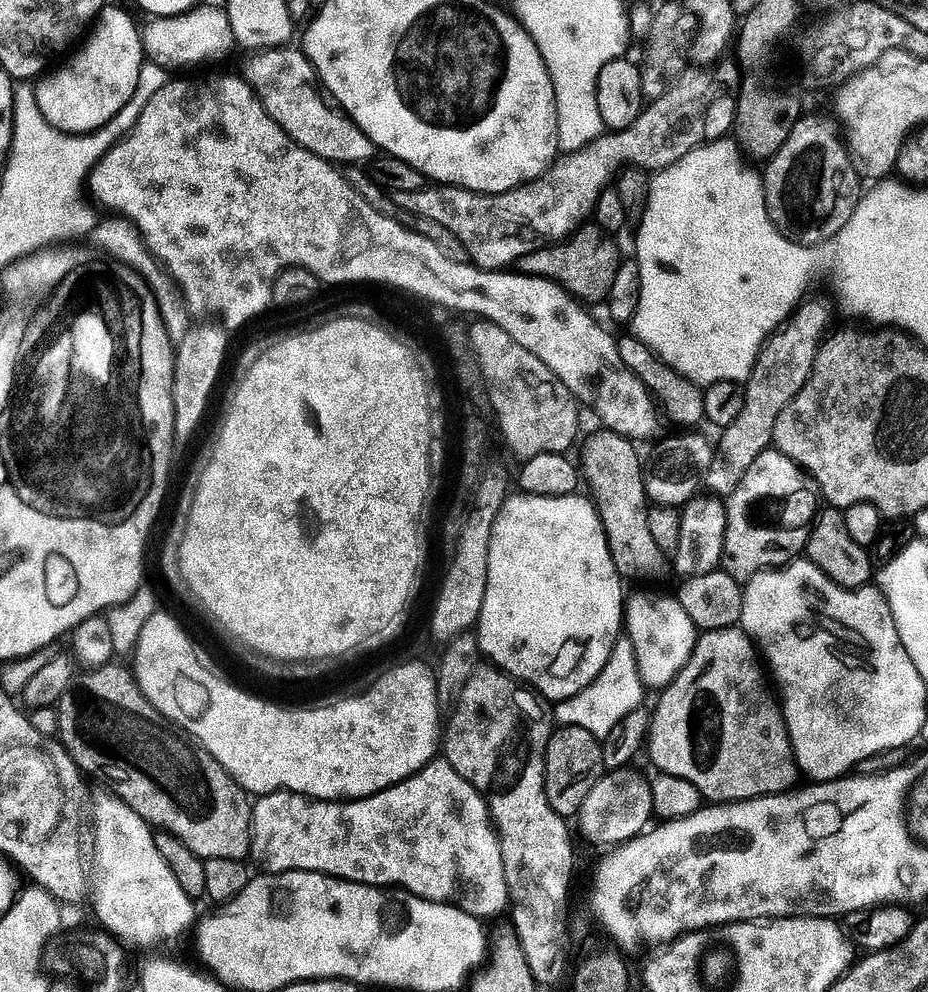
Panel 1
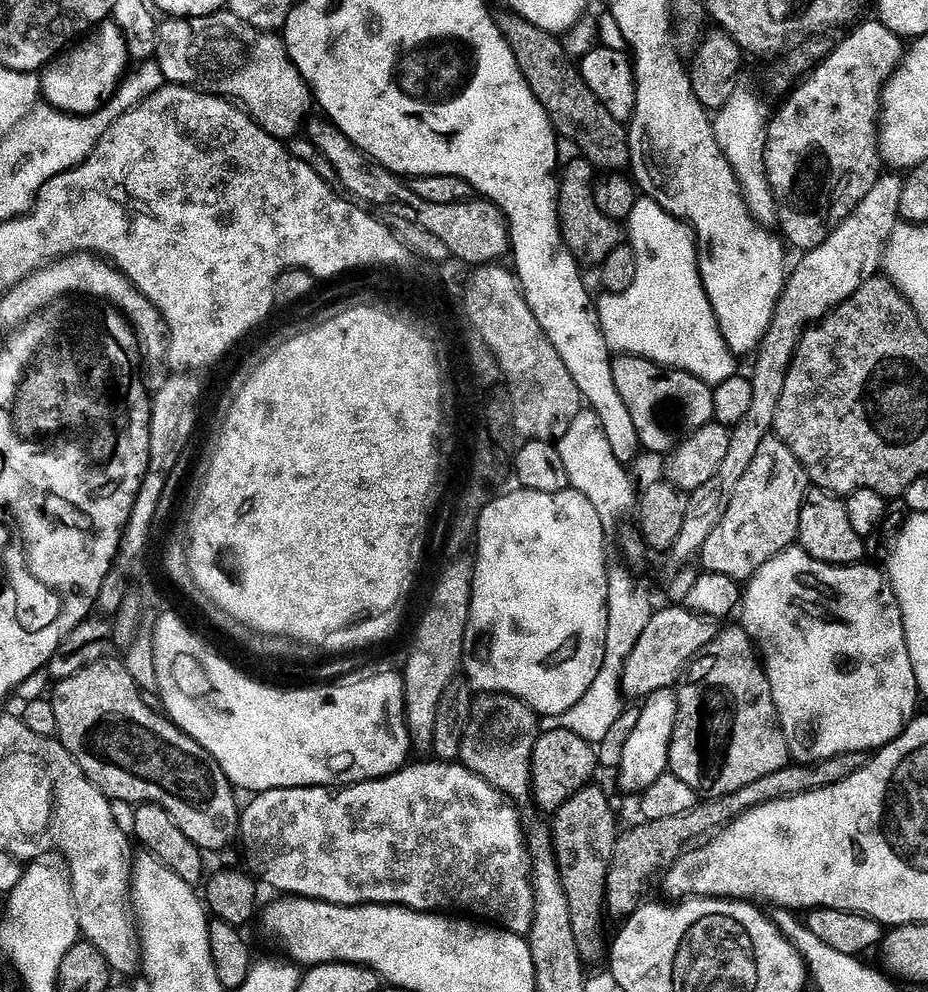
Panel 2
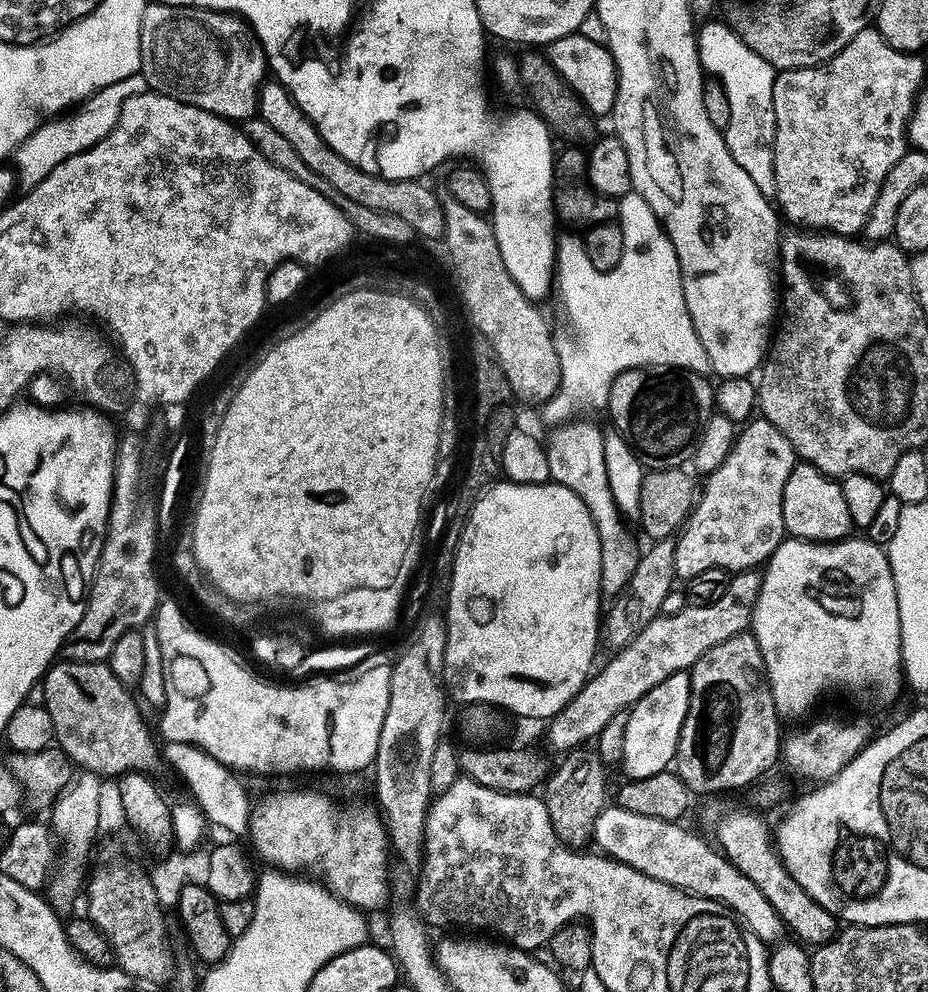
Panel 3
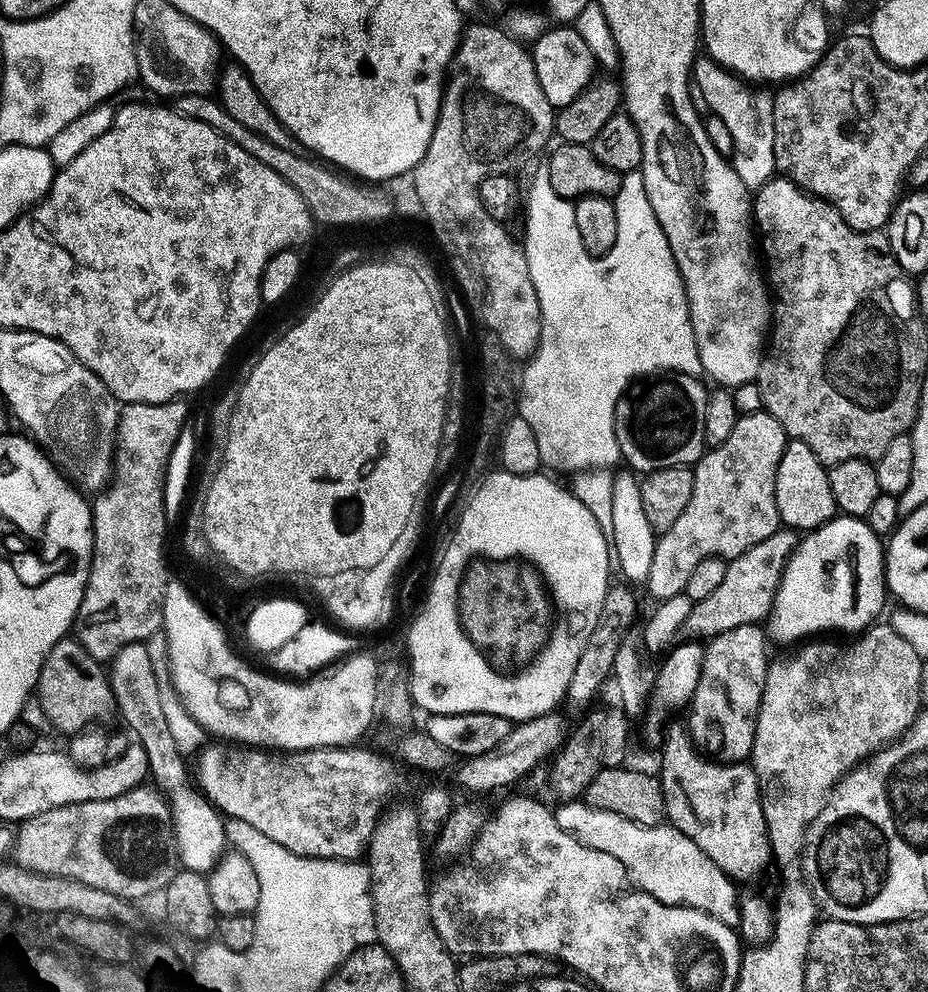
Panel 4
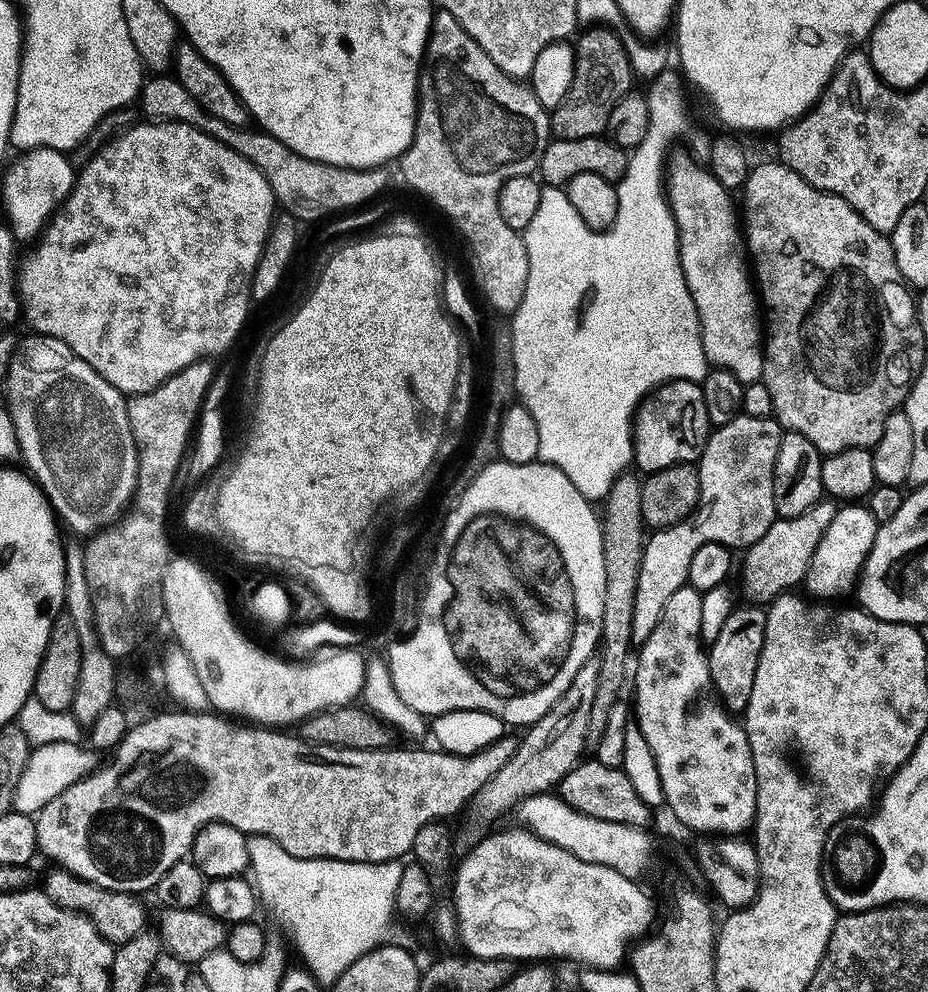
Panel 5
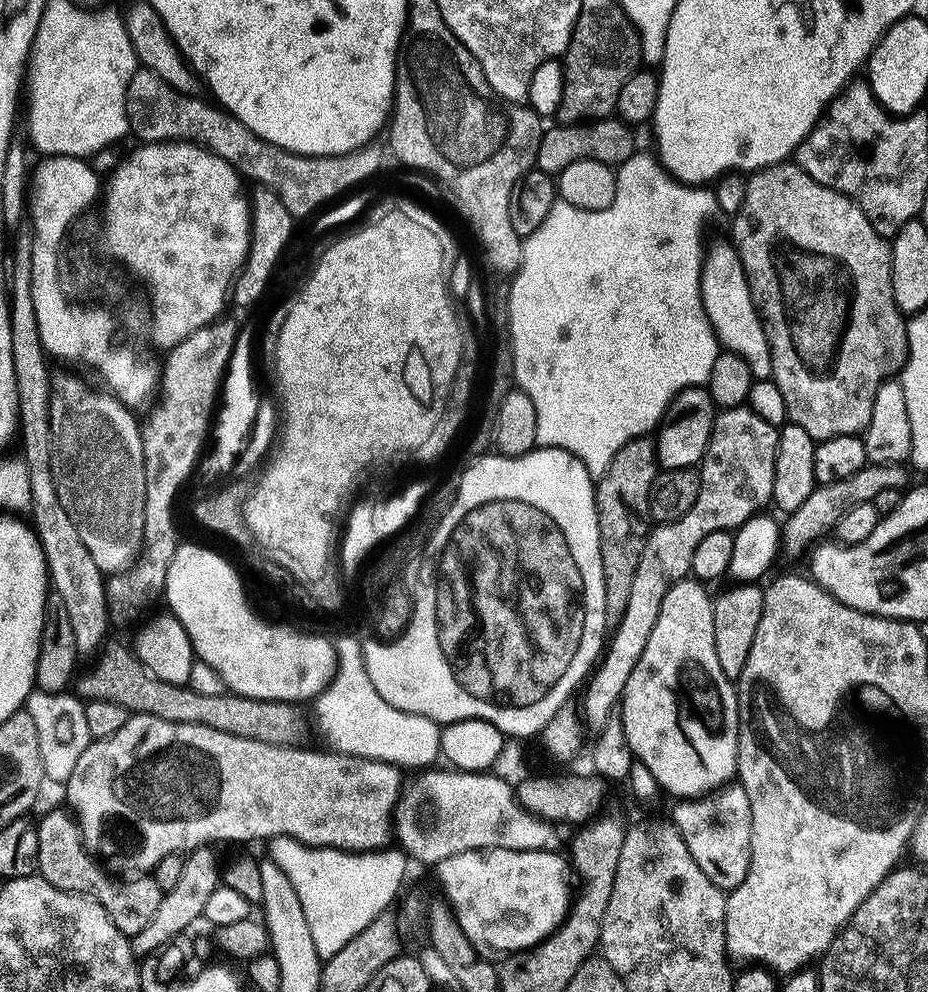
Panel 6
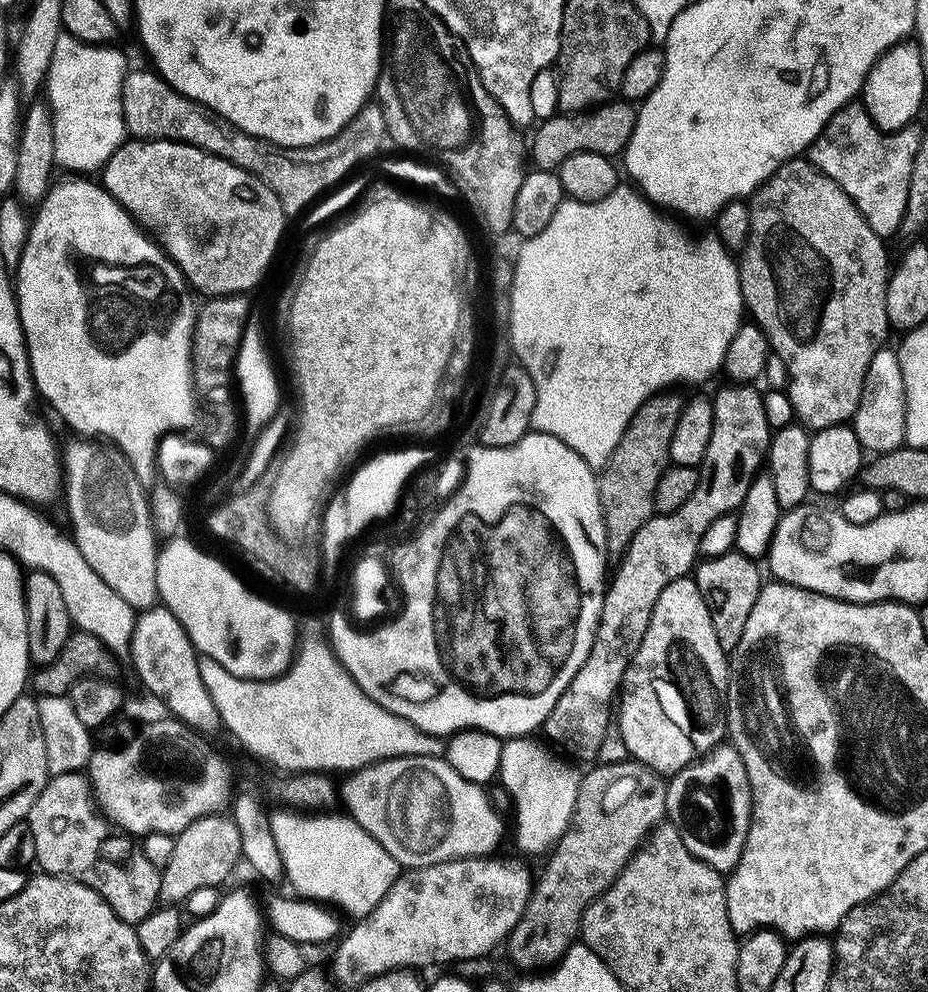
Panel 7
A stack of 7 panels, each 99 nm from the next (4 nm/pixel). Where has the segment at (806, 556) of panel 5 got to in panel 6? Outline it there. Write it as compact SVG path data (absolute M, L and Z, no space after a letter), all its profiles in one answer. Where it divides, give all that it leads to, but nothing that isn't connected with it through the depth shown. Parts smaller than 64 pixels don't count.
M869 463L868 467L858 470L858 474L854 474L854 478L819 485L814 490L814 494L810 494L806 506L802 506L802 510L791 513L787 517L788 525L785 523L782 528L783 551L785 553L788 551L792 556L800 556L804 551L807 553L809 549L819 545L827 537L824 536L827 532L835 533L840 527L842 518L850 510L858 510L858 506L875 504L878 494L883 494L886 490L904 492L909 487L906 469L908 468L904 464L876 465Z

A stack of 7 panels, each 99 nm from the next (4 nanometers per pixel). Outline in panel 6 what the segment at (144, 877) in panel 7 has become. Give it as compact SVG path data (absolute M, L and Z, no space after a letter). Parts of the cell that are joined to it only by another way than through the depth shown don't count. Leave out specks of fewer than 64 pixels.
M71 811L48 812L38 820L38 862L39 875L43 876L50 886L62 892L73 892L79 896L88 896L97 900L106 910L106 914L114 922L123 936L129 938L142 934L150 922L154 922L154 914L163 902L165 893L160 891L155 879L136 878L132 884L132 892L119 888L114 881L99 868L80 833L80 825Z

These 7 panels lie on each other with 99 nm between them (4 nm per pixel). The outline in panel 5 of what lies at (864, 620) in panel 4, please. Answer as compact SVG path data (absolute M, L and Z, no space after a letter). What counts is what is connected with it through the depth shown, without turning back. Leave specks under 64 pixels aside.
M844 506L837 511L830 530L826 530L826 538L822 538L822 546L818 546L818 554L814 554L814 562L808 571L806 588L820 602L836 602L839 596L847 592L855 593L864 563L874 550L877 522L874 514L866 506Z

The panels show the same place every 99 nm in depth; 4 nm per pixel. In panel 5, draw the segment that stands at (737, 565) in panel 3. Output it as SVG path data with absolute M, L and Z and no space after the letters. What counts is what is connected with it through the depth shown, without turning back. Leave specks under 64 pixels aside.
M739 415L729 425L715 429L708 439L704 457L699 462L700 470L700 506L692 513L692 517L683 520L678 526L656 530L647 537L642 558L642 570L638 578L638 594L634 602L634 634L633 645L642 646L654 634L662 614L666 610L666 602L678 594L688 584L690 562L694 562L694 554L702 550L702 546L721 544L733 550L753 548L770 531L770 526L777 522L776 503L774 502L774 478L776 463L780 453L780 443L784 437L780 424L775 418L763 420Z

